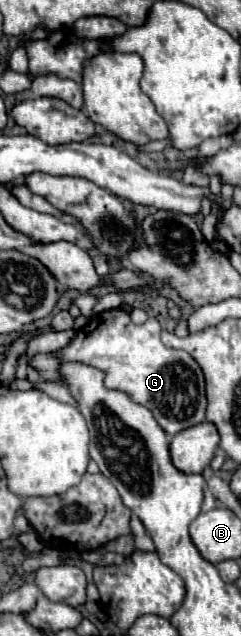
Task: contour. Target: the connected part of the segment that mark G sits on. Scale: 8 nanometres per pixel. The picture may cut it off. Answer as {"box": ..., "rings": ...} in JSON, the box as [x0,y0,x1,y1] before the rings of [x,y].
{"box":[17,308,207,436],"rings":[[[121,308],[101,312],[95,318],[91,318],[81,330],[77,330],[75,338],[65,348],[35,354],[33,358],[21,354],[17,362],[17,378],[25,378],[29,364],[41,374],[43,380],[63,384],[65,378],[61,374],[61,366],[67,362],[81,362],[87,366],[95,366],[97,370],[103,370],[103,384],[109,390],[121,390],[129,394],[133,402],[147,406],[155,414],[159,426],[169,436],[185,428],[197,426],[205,420],[207,400],[203,372],[185,350],[167,348],[161,342],[161,326],[155,318],[149,318],[145,324],[137,326]]]}

